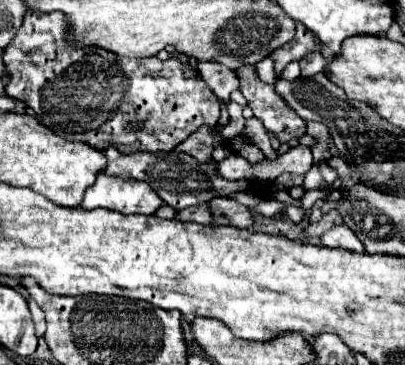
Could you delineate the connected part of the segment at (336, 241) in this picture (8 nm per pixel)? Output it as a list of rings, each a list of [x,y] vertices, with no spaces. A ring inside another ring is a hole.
[[[334,227],[328,233],[322,235],[322,245],[326,247],[338,247],[338,249],[346,249],[346,251],[354,251],[354,253],[364,253],[364,245],[360,243],[360,239],[346,227]]]

